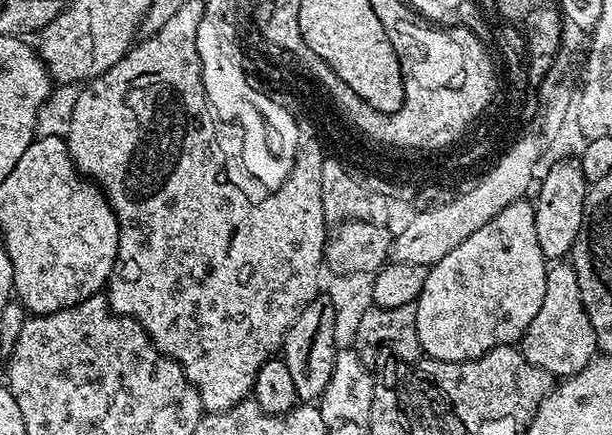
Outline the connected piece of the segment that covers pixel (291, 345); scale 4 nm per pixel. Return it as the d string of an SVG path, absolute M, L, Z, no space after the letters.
M317 296L314 300L310 300L310 304L306 304L306 308L302 308L302 312L298 312L298 320L294 320L294 324L290 324L286 332L282 357L286 368L290 368L290 377L294 380L296 397L301 403L315 403L323 394L326 384L330 384L330 372L334 372L337 352L334 342L335 318L335 308L331 300L327 296Z

